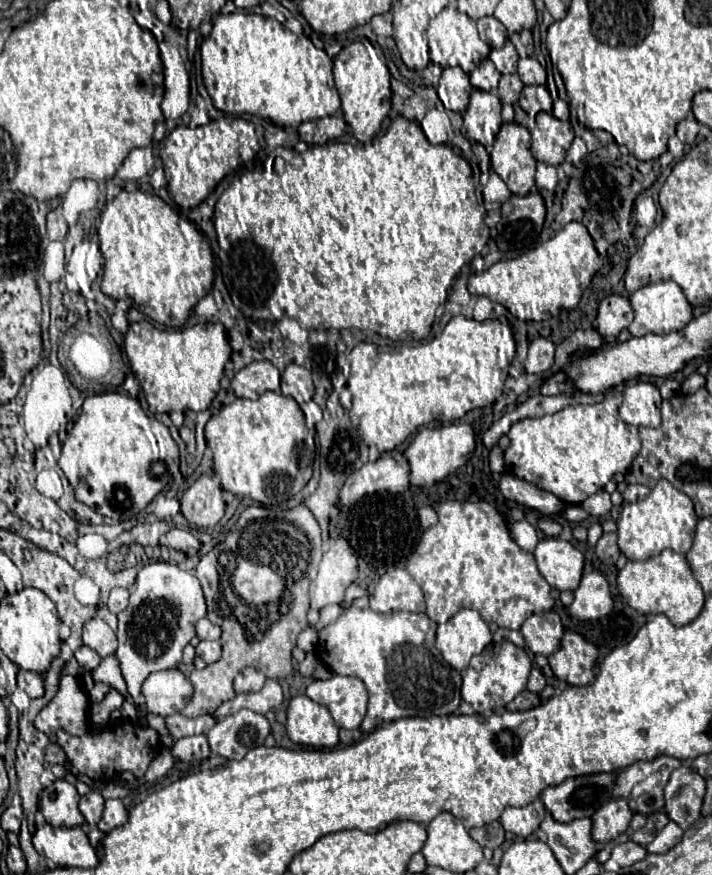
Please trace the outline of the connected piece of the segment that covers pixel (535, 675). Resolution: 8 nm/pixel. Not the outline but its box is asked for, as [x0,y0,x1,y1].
[527,668,545,692]

